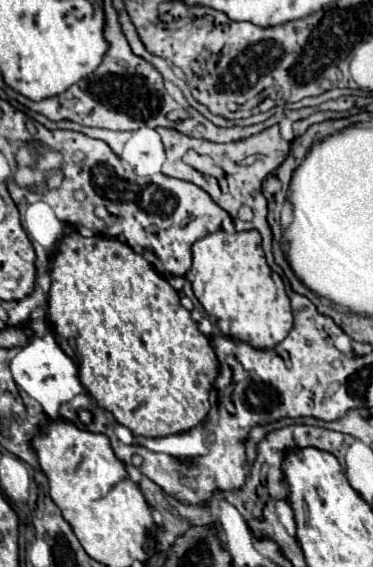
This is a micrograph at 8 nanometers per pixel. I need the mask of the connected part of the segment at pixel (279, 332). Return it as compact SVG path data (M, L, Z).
M216 231L212 235L206 235L204 239L196 241L192 247L192 269L190 269L190 281L196 299L206 309L206 313L214 319L230 321L230 335L238 341L246 341L254 349L274 349L280 341L286 339L286 335L292 329L292 311L290 311L290 299L284 291L282 277L274 273L264 257L262 245L260 245L260 233L258 231L242 231L242 233L224 233Z

